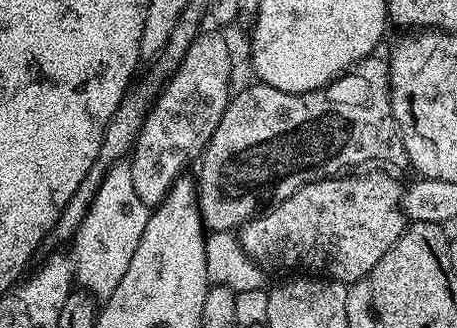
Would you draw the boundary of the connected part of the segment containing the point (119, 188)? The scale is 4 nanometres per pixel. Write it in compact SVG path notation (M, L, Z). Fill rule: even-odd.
M130 164L114 165L105 175L81 227L73 238L73 260L78 288L96 299L113 295L125 271L129 271L129 259L133 259L133 251L137 251L137 243L141 243L145 223L150 218L151 209L141 203L135 193Z

